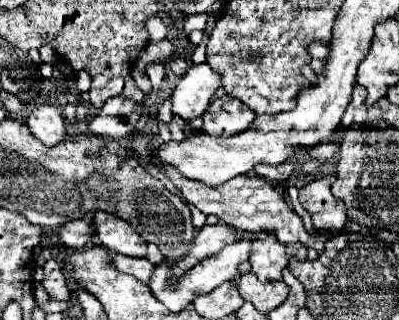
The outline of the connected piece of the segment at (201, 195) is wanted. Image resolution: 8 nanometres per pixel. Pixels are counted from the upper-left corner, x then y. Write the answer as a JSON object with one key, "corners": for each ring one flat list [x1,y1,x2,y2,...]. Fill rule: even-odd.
{"corners":[[171,167,165,169,167,177,181,189,185,201,197,205,199,211,203,211,205,215,217,215,219,223,231,225,235,229,243,229,243,231,273,231,279,241,283,245,293,245,293,243,303,243,305,247,313,247,319,253,323,251,323,243,331,237,325,233,319,233,317,237,309,235,303,227,301,217,285,203,285,199,261,177,249,177,249,175,241,174,233,177,227,182,215,186,207,187,203,183,195,183,183,175,179,175,177,171,173,171]]}

